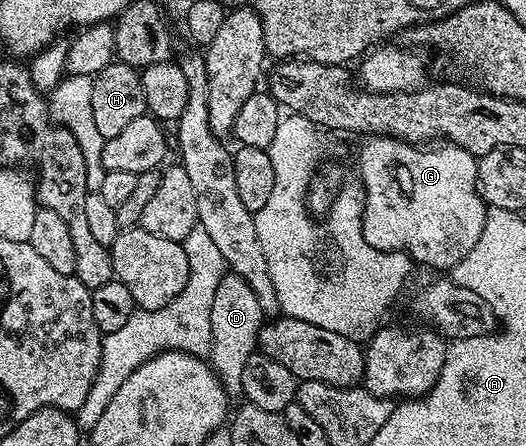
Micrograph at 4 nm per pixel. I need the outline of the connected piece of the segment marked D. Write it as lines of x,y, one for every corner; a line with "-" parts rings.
235,273
224,274
211,305
211,344
207,358
226,395
241,394
243,369
246,368
247,360
251,355
256,353
258,334
264,322
265,315
259,308
259,302
250,285

